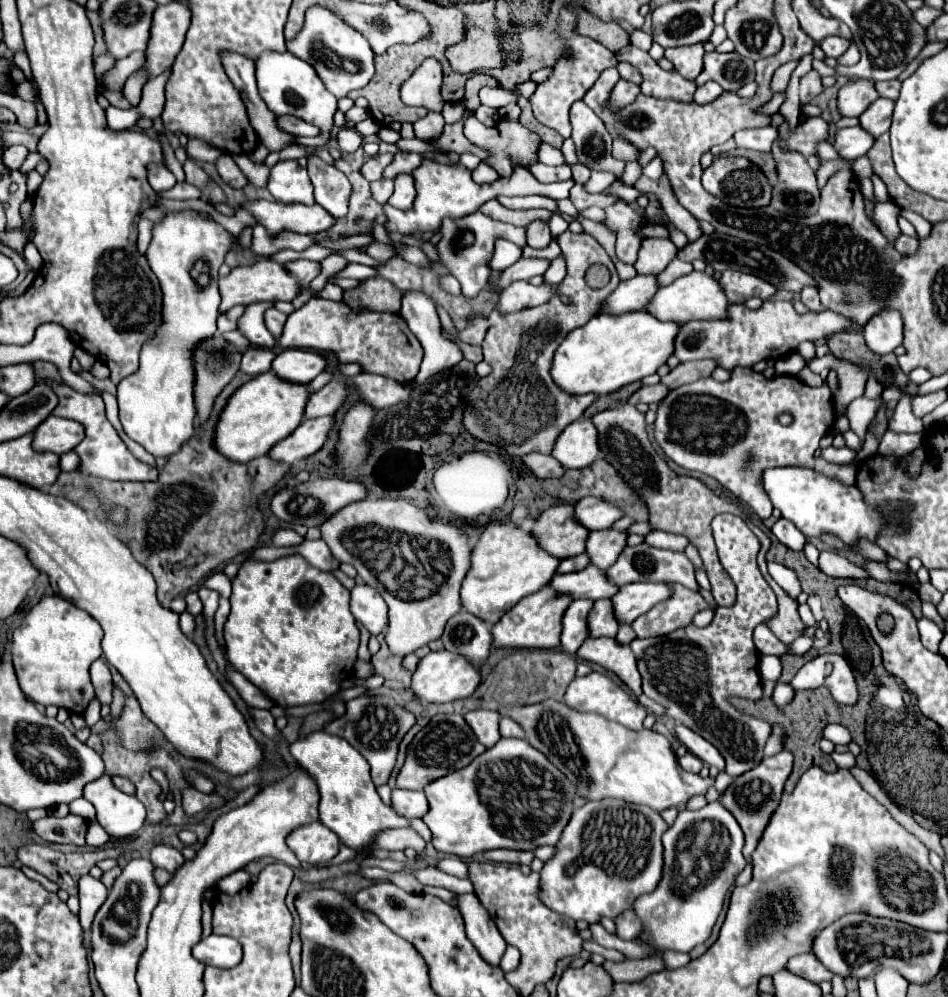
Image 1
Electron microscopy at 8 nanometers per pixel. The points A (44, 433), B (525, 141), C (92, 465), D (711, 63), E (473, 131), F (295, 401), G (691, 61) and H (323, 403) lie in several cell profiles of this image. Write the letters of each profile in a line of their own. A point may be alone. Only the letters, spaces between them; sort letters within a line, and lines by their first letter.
A
B E
C
D
F
G
H

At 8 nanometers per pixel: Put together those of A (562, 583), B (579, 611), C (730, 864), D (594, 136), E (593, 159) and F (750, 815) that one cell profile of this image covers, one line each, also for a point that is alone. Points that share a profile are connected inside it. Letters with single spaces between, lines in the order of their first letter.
A
B
C
D E
F

